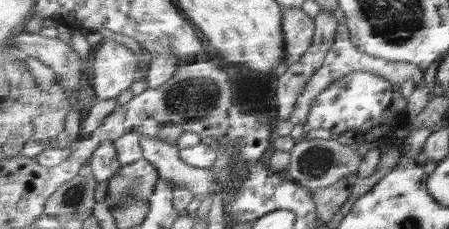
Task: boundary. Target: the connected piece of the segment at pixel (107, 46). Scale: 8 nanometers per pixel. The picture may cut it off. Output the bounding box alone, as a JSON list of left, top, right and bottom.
[93,39,139,100]

